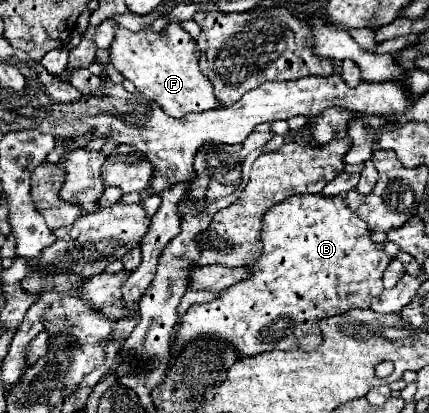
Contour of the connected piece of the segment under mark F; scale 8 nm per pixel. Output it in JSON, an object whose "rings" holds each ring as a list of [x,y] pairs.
{"rings":[[[170,22],[164,32],[152,32],[150,26],[144,26],[140,32],[118,28],[114,44],[108,50],[112,66],[168,116],[178,118],[188,112],[204,112],[220,106],[212,82],[200,74],[200,50],[180,24]]]}

